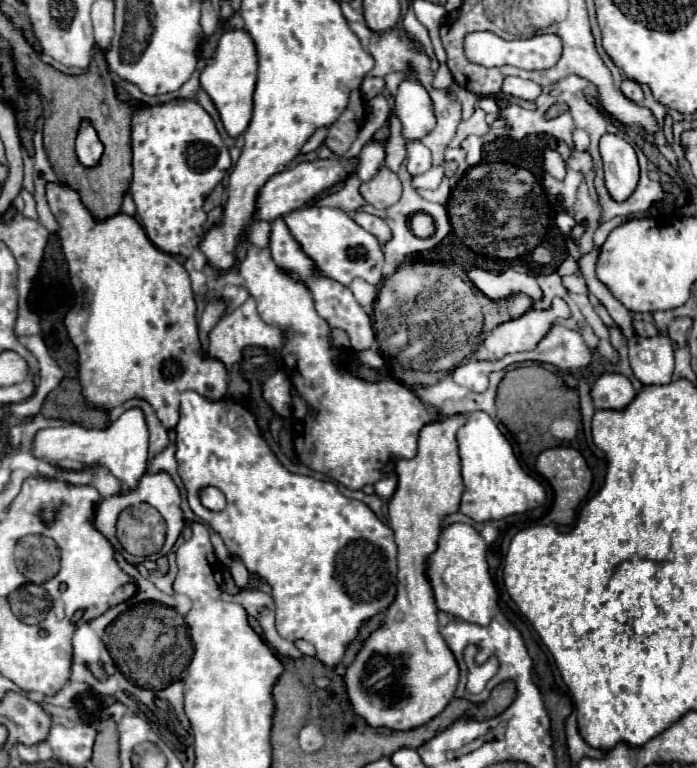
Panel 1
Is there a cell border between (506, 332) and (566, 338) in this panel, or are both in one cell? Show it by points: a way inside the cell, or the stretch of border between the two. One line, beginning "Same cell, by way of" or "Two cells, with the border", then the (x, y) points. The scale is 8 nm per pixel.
Two cells, with the border (515, 353), (535, 349), (541, 342), (541, 339), (549, 333), (553, 323), (561, 321)

